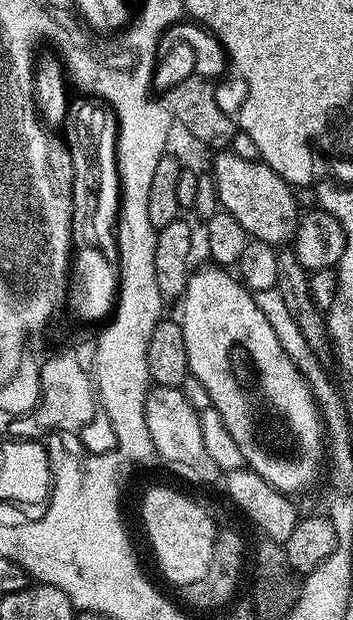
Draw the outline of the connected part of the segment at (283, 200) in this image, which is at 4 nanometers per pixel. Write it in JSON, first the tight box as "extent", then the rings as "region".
{"extent":[211,150,299,246],"region":[[[231,150],[218,151],[214,156],[217,157],[213,160],[211,175],[218,205],[229,212],[252,239],[274,246],[284,245],[294,235],[299,219],[299,205],[291,185],[260,159],[239,158],[239,154]]]}

